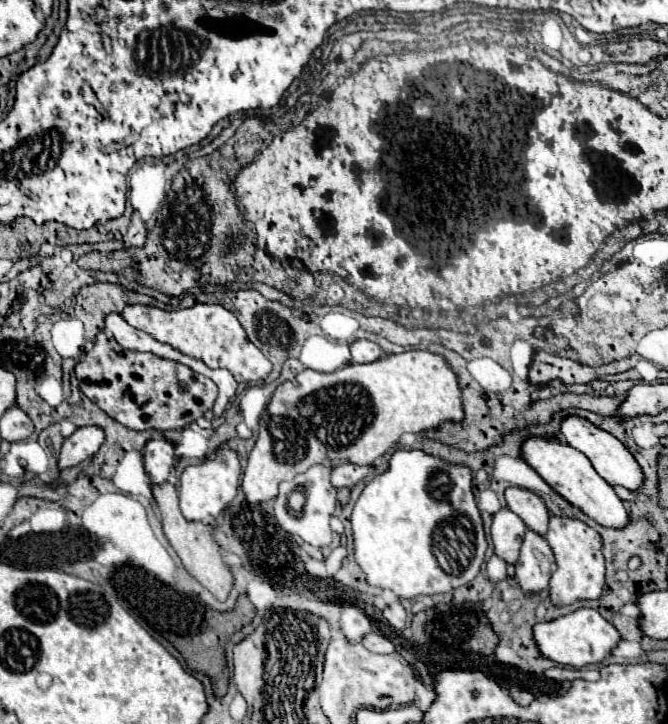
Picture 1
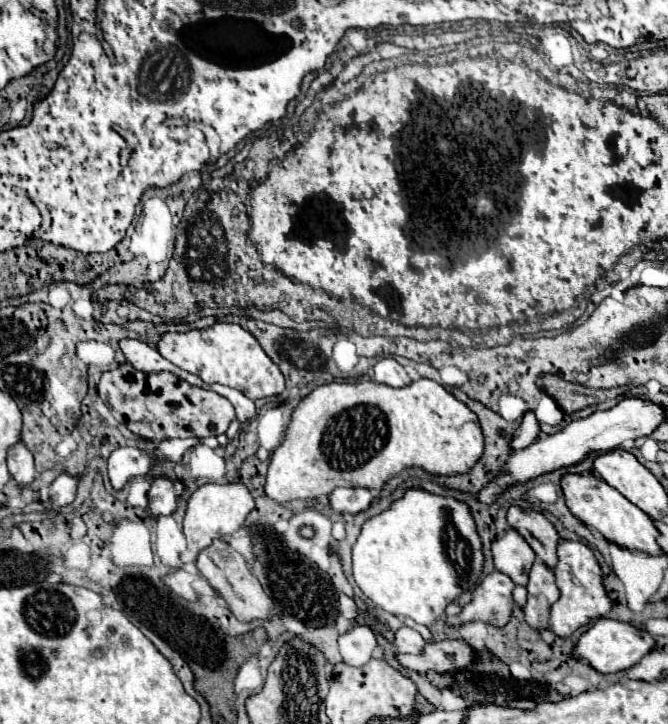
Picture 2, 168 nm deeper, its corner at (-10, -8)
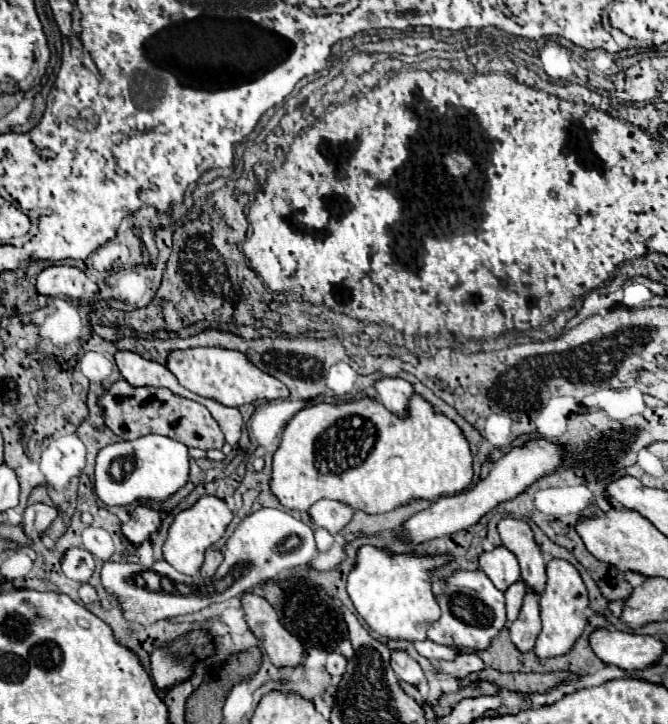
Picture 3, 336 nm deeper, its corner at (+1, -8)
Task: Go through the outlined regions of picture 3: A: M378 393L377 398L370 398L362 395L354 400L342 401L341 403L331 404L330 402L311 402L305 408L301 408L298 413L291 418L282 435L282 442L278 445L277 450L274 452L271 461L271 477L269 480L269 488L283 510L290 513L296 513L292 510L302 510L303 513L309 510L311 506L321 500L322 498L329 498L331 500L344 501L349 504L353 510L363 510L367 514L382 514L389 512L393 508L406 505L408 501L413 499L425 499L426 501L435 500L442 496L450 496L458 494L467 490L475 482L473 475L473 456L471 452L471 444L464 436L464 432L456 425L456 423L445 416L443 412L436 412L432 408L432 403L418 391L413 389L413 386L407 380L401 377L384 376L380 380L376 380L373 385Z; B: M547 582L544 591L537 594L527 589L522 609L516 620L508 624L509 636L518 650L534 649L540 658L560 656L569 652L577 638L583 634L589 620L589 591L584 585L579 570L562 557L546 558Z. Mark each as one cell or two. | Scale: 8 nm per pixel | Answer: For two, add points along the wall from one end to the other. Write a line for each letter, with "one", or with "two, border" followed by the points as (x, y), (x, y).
A: two, border (414, 390), (408, 397), (404, 412), (401, 415), (391, 411), (376, 398)
B: two, border (539, 594), (540, 630), (535, 639), (534, 648)

